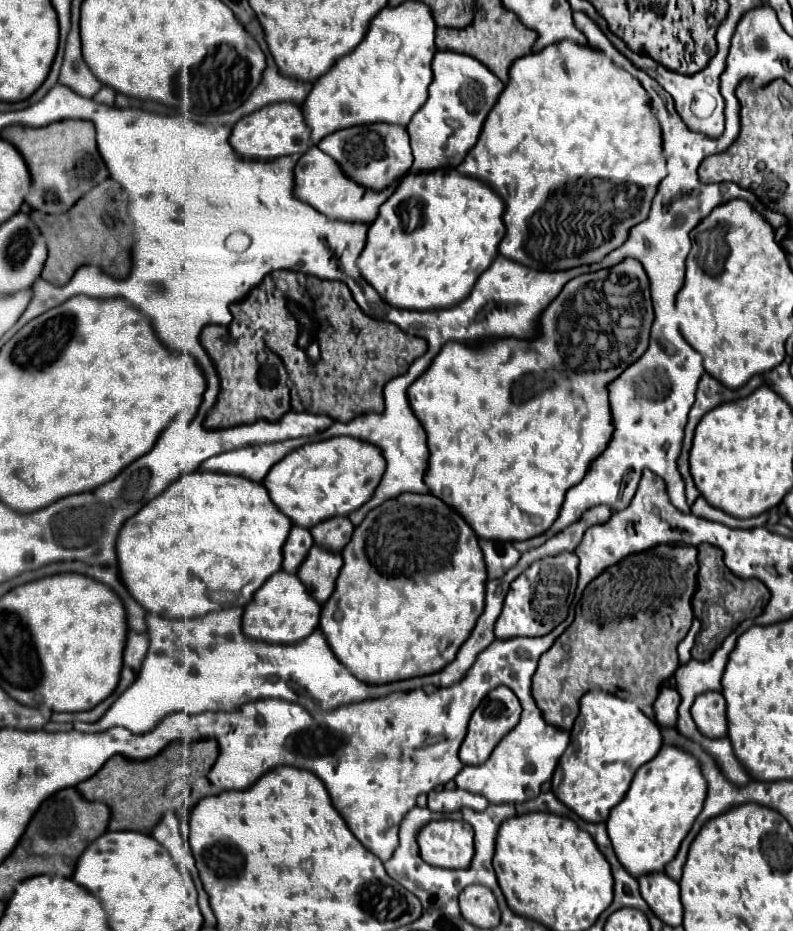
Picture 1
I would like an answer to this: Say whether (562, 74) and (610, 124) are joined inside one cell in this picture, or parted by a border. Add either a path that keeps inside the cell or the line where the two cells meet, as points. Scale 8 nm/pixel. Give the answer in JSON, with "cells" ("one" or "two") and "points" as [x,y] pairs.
{"cells":"one","points":[[568,84],[604,103]]}

